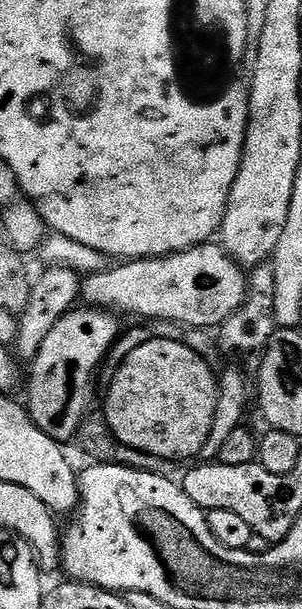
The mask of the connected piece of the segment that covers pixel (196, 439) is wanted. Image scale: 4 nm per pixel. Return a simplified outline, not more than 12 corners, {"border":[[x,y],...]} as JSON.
{"border":[[152,337],[122,356],[105,414],[122,446],[195,459],[212,364]]}

